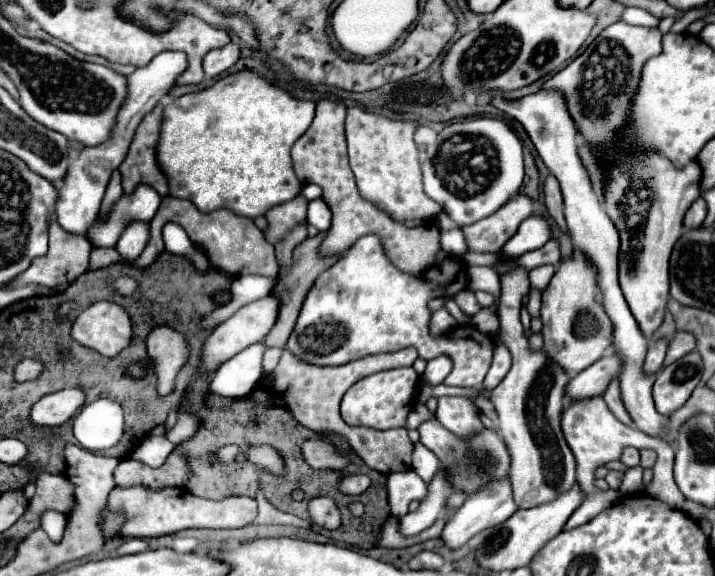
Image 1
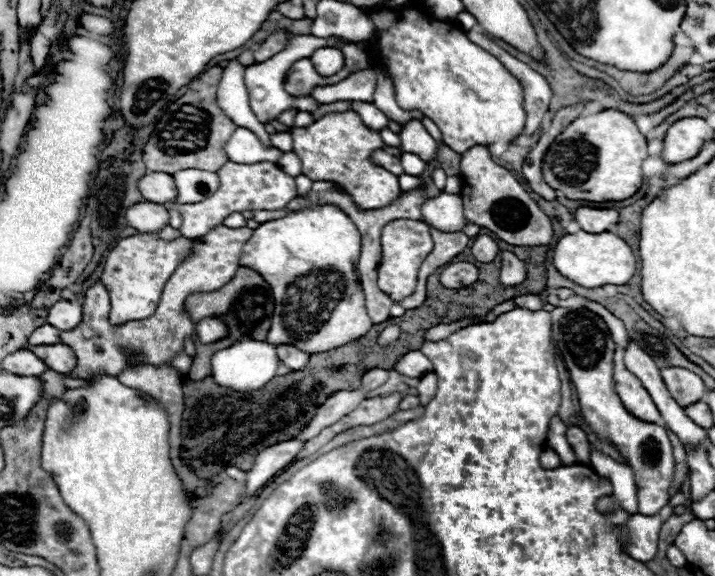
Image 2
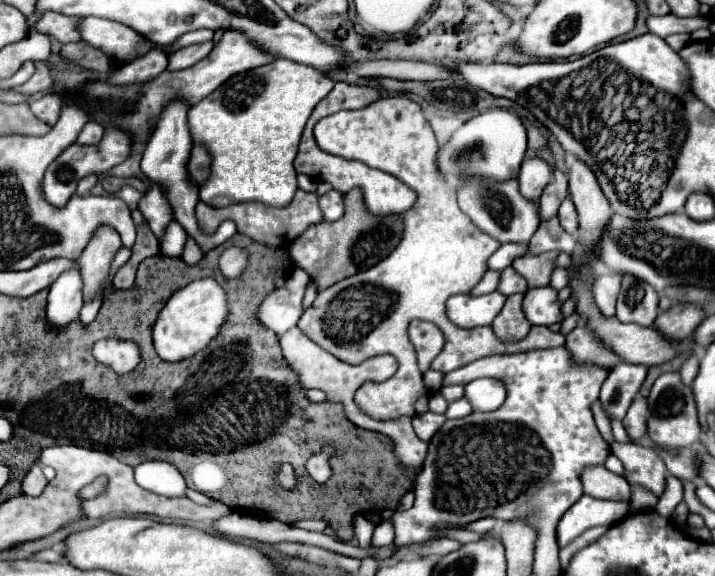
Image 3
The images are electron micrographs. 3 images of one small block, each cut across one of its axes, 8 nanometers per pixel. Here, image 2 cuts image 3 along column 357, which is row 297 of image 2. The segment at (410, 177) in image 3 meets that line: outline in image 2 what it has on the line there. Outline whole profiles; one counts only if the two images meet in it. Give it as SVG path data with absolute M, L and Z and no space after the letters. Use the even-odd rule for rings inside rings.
M314 206L298 212L290 212L284 218L262 222L252 238L244 244L242 266L256 268L264 280L268 280L274 296L274 316L268 332L268 342L272 344L296 344L304 352L324 352L356 340L356 336L366 334L372 328L364 306L364 292L358 280L358 258L360 258L360 232L356 224L334 206ZM396 220L390 222L382 234L382 262L378 268L377 284L381 283L380 290L388 292L394 302L400 302L404 296L412 294L416 288L416 278L418 278L418 268L432 252L432 238L430 238L430 228L424 222L418 220ZM136 234L120 240L106 256L102 282L110 292L110 324L126 324L130 320L142 320L154 314L162 296L164 284L182 258L190 252L190 240L180 236L172 242L162 242L148 234Z

